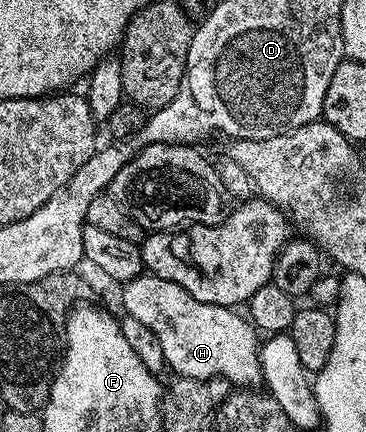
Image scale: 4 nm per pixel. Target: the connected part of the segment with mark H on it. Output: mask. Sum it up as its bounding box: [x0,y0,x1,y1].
[121,272,263,388]

